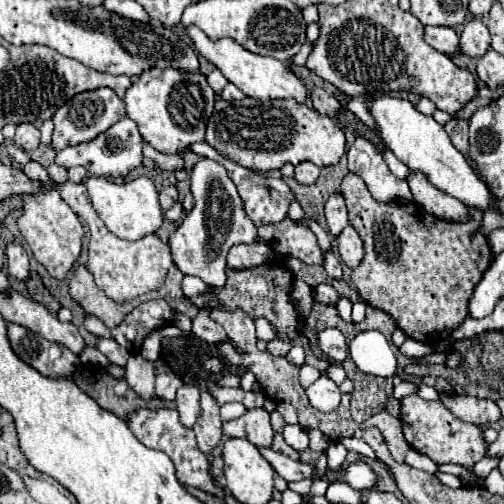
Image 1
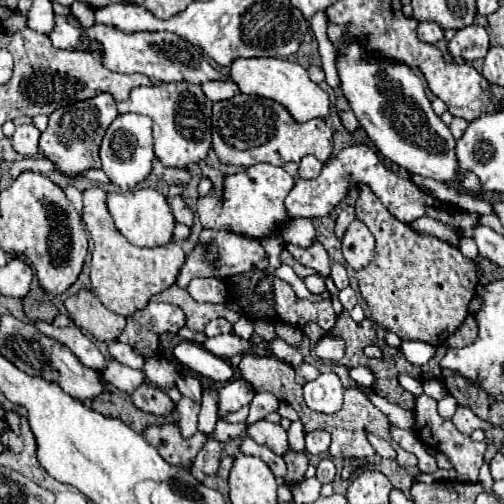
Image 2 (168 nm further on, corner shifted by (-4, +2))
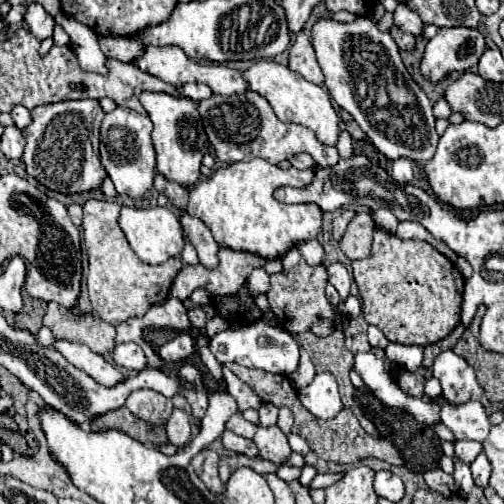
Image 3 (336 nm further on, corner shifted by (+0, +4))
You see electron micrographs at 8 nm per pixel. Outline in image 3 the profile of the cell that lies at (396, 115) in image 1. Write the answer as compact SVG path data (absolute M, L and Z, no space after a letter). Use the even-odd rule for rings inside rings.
M367 17L353 23L319 19L313 25L313 47L325 73L325 87L341 109L345 109L379 153L387 159L411 159L427 163L439 143L431 101L405 69L399 47L389 33L377 29Z

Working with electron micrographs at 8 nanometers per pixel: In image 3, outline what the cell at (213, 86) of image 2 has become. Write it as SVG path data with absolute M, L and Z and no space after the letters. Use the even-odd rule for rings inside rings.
M185 83L185 87L181 87L181 93L191 97L193 101L203 101L203 99L213 97L211 87L205 87L203 83Z

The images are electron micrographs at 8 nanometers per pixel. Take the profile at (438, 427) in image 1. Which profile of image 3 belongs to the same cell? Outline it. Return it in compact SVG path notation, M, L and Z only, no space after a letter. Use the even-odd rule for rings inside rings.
M457 441L455 443L455 455L467 465L471 465L481 451L483 451L483 445L479 441Z

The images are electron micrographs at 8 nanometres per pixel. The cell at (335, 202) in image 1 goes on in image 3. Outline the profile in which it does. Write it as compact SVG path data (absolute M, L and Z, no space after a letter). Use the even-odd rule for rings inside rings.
M341 211L335 219L333 219L333 239L341 239L343 237L343 233L345 233L345 227L347 227L347 223L353 219L353 211Z

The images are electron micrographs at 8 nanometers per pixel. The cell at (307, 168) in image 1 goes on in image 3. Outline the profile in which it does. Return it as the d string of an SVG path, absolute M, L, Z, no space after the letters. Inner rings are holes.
M307 153L295 155L295 157L291 159L291 165L293 165L295 169L315 169L315 161L313 161L313 157L307 155Z

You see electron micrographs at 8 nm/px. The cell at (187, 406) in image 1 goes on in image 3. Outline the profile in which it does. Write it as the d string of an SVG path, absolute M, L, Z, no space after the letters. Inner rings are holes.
M173 409L169 421L167 421L167 437L173 445L177 445L179 449L185 447L185 443L189 443L191 439L191 423L189 423L189 413L183 409Z

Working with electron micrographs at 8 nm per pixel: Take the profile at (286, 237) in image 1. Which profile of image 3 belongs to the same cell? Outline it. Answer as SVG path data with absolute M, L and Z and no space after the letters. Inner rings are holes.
M291 247L283 257L285 273L271 275L271 289L267 293L269 297L269 309L277 317L277 323L289 331L291 335L299 335L309 331L313 323L317 323L323 317L333 319L335 307L325 297L325 285L327 285L327 269L325 265L307 265L307 261L301 257L301 253Z

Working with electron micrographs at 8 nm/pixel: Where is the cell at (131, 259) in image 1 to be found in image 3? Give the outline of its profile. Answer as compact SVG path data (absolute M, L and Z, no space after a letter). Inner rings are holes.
M89 199L83 205L83 225L81 225L87 255L89 255L89 275L87 275L89 299L93 311L101 319L113 325L119 325L129 317L143 317L149 307L163 303L169 295L173 279L183 267L181 257L171 257L171 261L165 261L161 265L149 265L141 261L131 249L127 237L123 235L117 223L119 209L121 205L113 201Z

